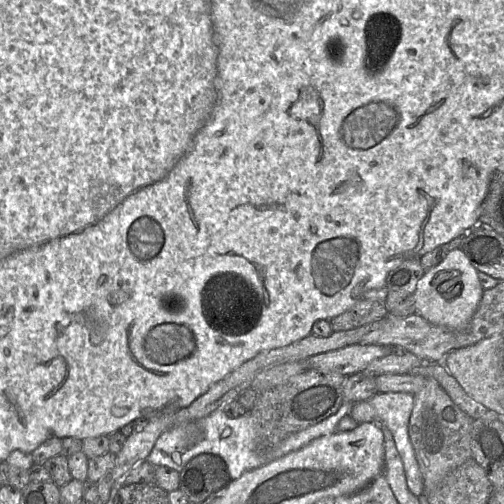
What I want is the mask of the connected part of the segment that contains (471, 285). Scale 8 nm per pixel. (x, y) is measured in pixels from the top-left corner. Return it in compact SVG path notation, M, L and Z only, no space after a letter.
M460 247L450 251L438 265L426 270L418 281L413 293L416 313L433 325L464 330L484 292L477 273Z

